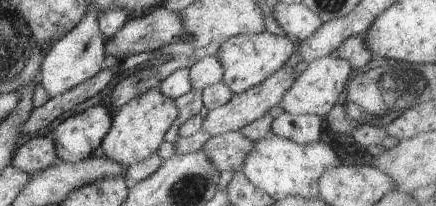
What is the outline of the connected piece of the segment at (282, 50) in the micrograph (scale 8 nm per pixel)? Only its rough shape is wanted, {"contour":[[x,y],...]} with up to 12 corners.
{"contour":[[233,36],[216,54],[234,94],[285,67],[291,38]]}

